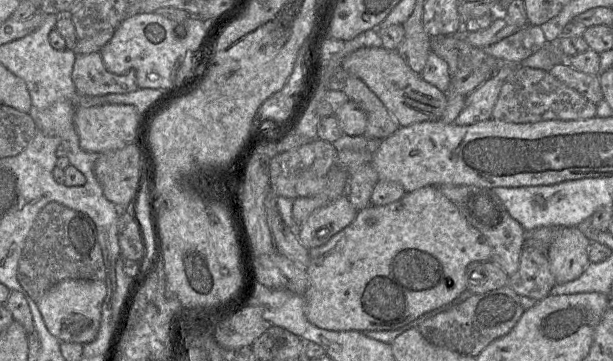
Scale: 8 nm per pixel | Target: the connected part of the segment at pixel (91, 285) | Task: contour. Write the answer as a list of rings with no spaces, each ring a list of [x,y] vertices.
[[[66,279],[51,287],[38,302],[39,311],[48,331],[60,342],[87,344],[99,330],[101,307],[107,294],[104,280]]]

